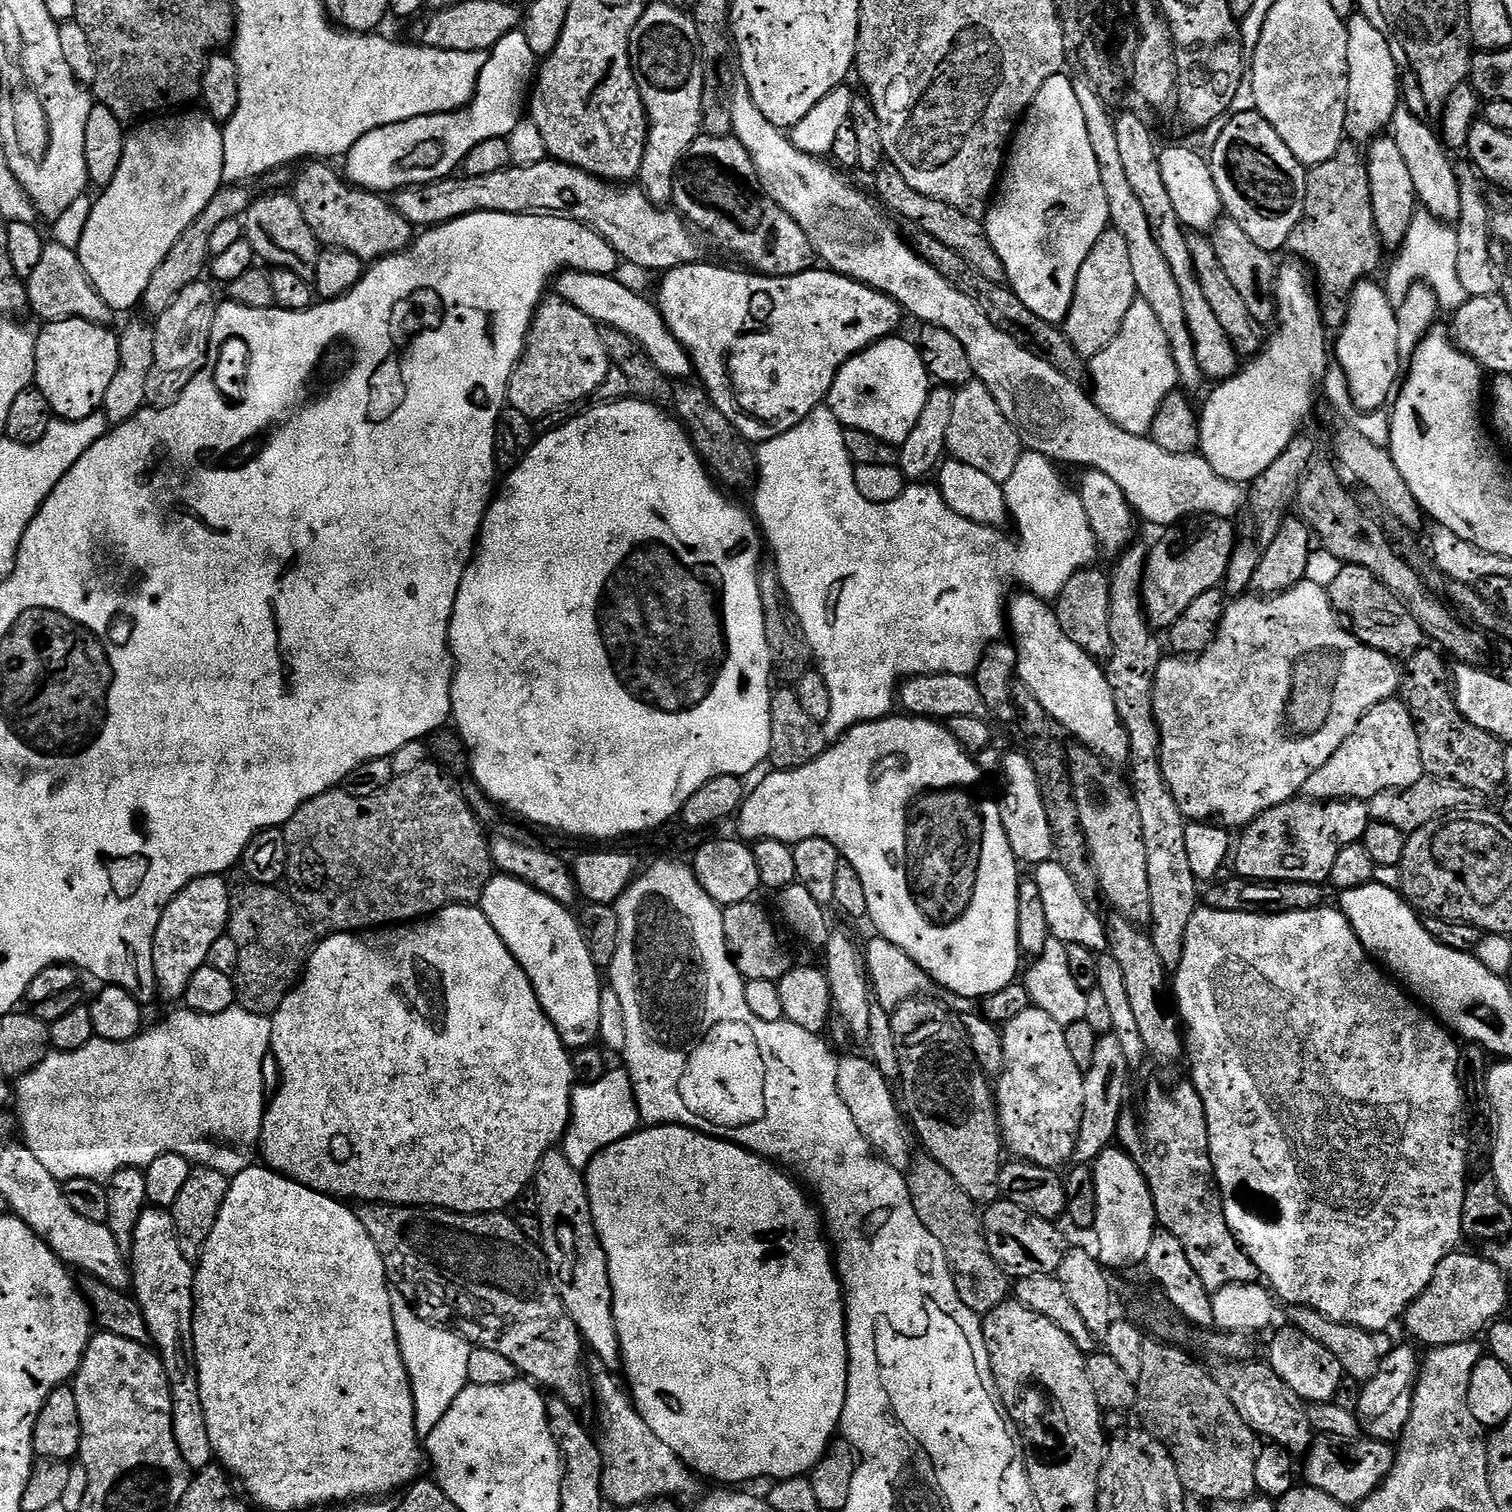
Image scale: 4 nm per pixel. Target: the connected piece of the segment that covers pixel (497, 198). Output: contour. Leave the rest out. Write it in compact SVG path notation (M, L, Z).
M551 158L534 166L513 166L498 170L498 174L482 174L482 178L461 175L460 180L456 179L442 179L396 192L394 203L398 214L402 214L402 218L416 230L448 224L475 212L505 212L515 216L555 214L593 228L610 242L621 261L634 266L667 270L683 264L701 263L697 233L688 221L679 212L656 204L639 186L621 186L600 180L586 170Z

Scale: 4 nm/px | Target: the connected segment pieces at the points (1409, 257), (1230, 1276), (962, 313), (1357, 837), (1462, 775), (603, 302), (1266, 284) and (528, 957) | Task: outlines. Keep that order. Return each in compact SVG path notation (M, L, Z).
M1417 211L1410 222L1410 230L1406 234L1404 243L1395 253L1396 261L1388 268L1386 291L1389 300L1393 305L1401 304L1413 286L1421 283L1434 290L1441 309L1461 308L1470 297L1466 286L1462 286L1462 278L1458 278L1459 253L1455 227L1449 226L1443 220L1435 220L1429 212Z
M1191 1082L1178 1085L1173 1092L1156 1084L1150 1085L1144 1125L1131 1114L1121 1116L1116 1140L1146 1178L1152 1191L1157 1225L1170 1230L1170 1234L1182 1242L1190 1266L1194 1266L1195 1272L1202 1277L1208 1292L1222 1290L1222 1286L1255 1284L1261 1279L1258 1266L1254 1266L1226 1222L1224 1202L1212 1170L1206 1110Z
M743 82L733 83L730 88L732 109L732 135L746 146L750 158L754 162L756 172L760 176L762 185L769 197L776 201L776 205L798 226L802 226L804 233L810 238L812 249L821 261L824 260L833 272L840 272L844 276L856 280L860 284L868 284L885 292L893 300L899 302L901 309L908 312L914 319L920 320L921 325L933 324L942 326L942 330L950 330L962 346L966 346L966 354L970 358L973 377L994 394L994 402L998 402L998 410L1006 414L1010 426L1018 434L1021 445L1029 452L1042 454L1057 465L1081 464L1081 469L1095 470L1108 475L1110 479L1122 489L1122 494L1130 502L1132 511L1141 521L1149 520L1152 524L1176 524L1183 516L1196 516L1211 518L1222 516L1236 518L1241 515L1246 504L1246 492L1241 485L1230 482L1218 474L1214 474L1214 466L1206 462L1206 458L1199 454L1170 454L1170 450L1162 450L1148 436L1135 436L1122 430L1096 404L1095 399L1081 385L1070 382L1066 374L1058 374L1054 366L1042 362L1042 358L1034 358L1030 350L1018 346L1010 334L1002 334L966 294L958 294L934 266L930 266L920 255L915 252L911 243L904 240L896 233L896 228L879 212L881 209L875 203L871 204L858 189L852 184L847 184L841 173L835 167L830 168L823 159L802 154L793 146L791 139L781 129L775 128L762 115L762 110L754 106L754 98Z
M1287 800L1285 804L1266 810L1239 833L1240 845L1234 848L1235 875L1242 880L1289 880L1323 885L1328 880L1330 870L1334 870L1338 854L1342 854L1346 846L1361 843L1369 823L1368 806L1363 800Z
M1425 646L1420 648L1403 665L1400 692L1404 705L1410 710L1412 720L1416 724L1416 733L1422 754L1422 766L1429 776L1437 776L1450 782L1458 782L1470 790L1481 794L1492 792L1496 787L1504 784L1506 765L1502 763L1505 745L1496 736L1486 734L1486 730L1478 730L1458 710L1456 697L1452 695L1452 682L1450 679L1449 665L1444 665L1445 657L1435 647Z
M565 270L555 277L554 292L566 302L570 302L574 310L582 310L582 314L595 320L597 325L613 328L634 338L634 342L638 342L638 346L646 350L650 362L654 362L654 366L658 366L658 370L664 376L680 382L693 375L692 359L688 357L688 352L680 345L678 338L674 338L674 334L666 326L659 307L647 295L626 290L626 286L622 286L622 282L618 282L615 275L603 276Z
M1230 218L1219 221L1218 227L1210 236L1214 246L1214 254L1218 254L1218 262L1222 265L1222 270L1226 278L1230 278L1230 283L1234 285L1234 290L1238 290L1238 295L1242 297L1242 302L1246 302L1246 307L1250 309L1250 314L1258 323L1265 326L1271 325L1276 319L1276 273L1278 271L1277 257L1271 252L1262 250L1262 246L1257 246L1242 226Z
M503 874L493 875L478 907L486 914L490 926L498 930L498 938L506 942L522 970L526 970L542 1010L554 1022L564 1045L570 1050L593 1047L600 1035L602 972L594 958L590 958L579 919L573 913L571 916L565 905L554 902L554 898Z

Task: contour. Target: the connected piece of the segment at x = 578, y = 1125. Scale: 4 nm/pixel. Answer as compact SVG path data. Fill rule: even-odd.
M623 1066L613 1067L598 1082L573 1087L572 1090L572 1122L560 1143L560 1150L569 1159L570 1164L575 1169L587 1171L589 1163L596 1157L602 1149L609 1148L614 1142L621 1141L622 1138L633 1136L641 1127L640 1111L638 1102L634 1094L632 1079L628 1069Z

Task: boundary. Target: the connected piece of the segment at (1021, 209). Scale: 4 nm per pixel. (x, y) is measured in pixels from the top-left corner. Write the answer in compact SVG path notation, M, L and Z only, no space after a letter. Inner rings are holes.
M1061 74L1046 78L1046 86L1038 90L1010 141L998 191L982 221L992 249L1004 267L1008 287L1026 302L1027 308L1038 314L1038 318L1057 326L1063 325L1068 317L1078 270L1082 270L1086 254L1094 250L1094 242L1110 228L1110 206L1106 206L1102 177L1098 175L1098 158L1094 158L1082 105L1078 102L1078 94L1074 94L1072 82L1071 75Z

